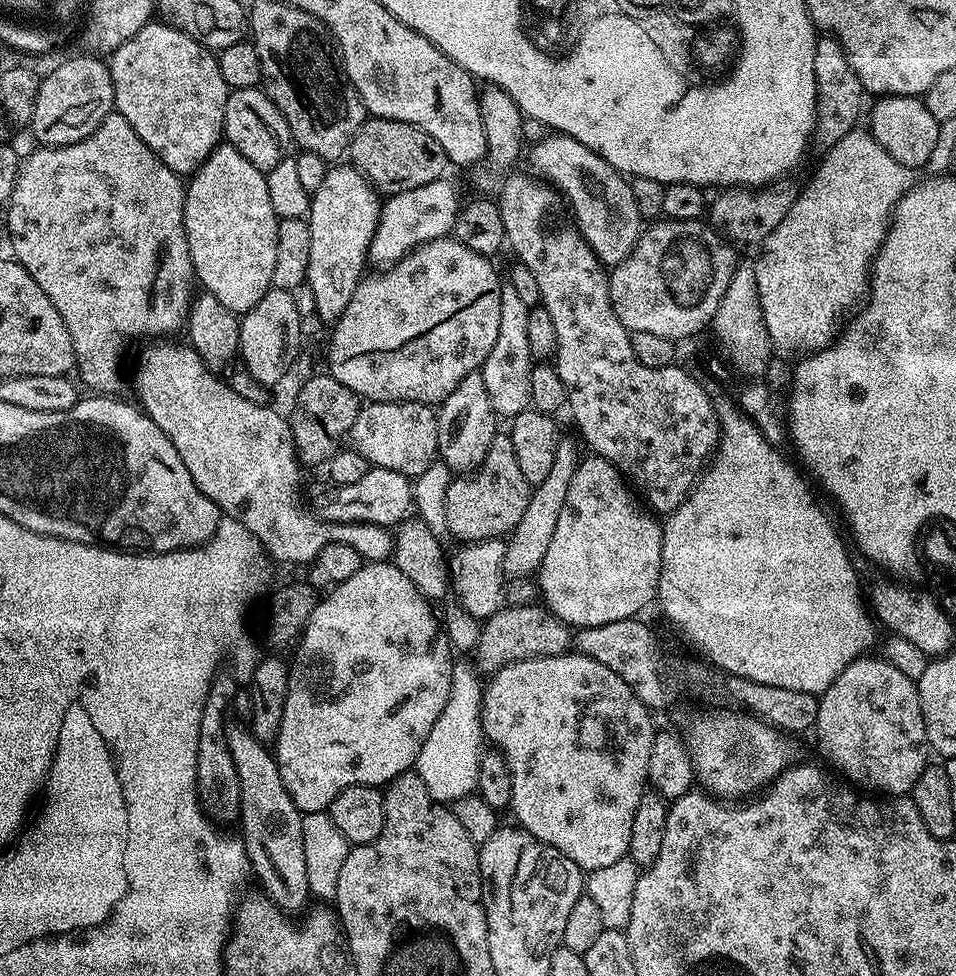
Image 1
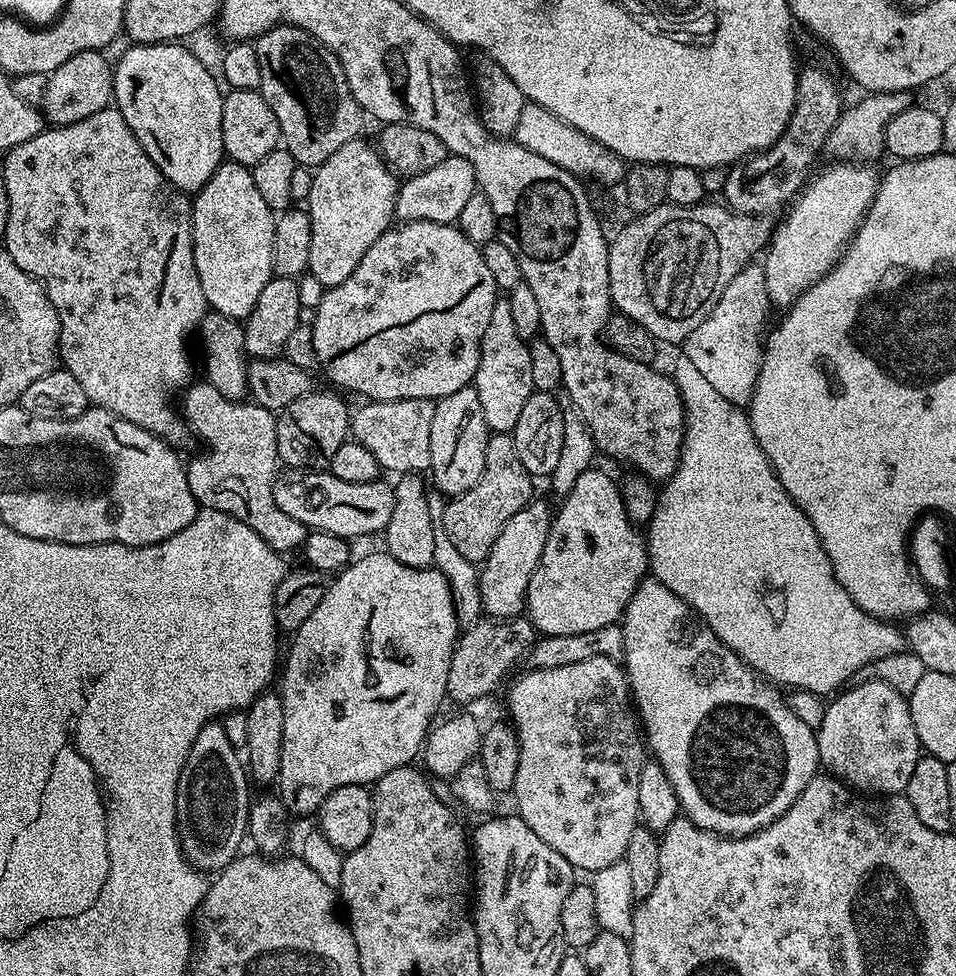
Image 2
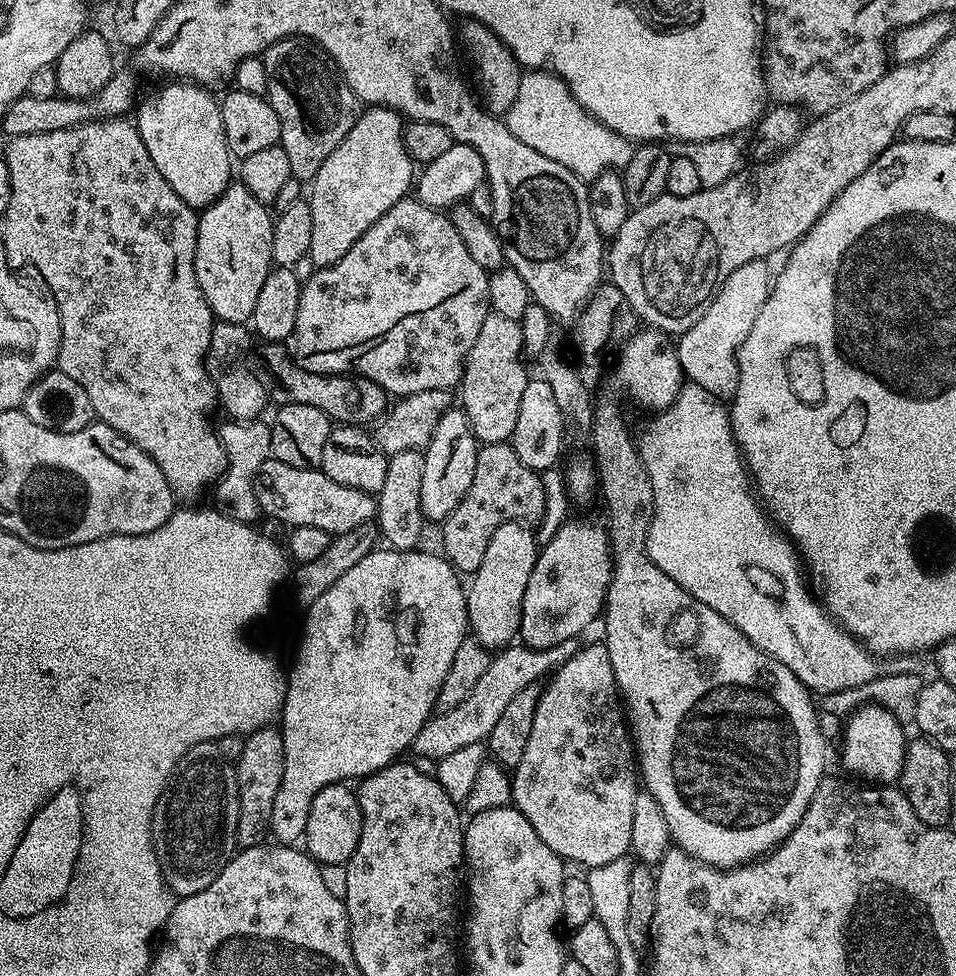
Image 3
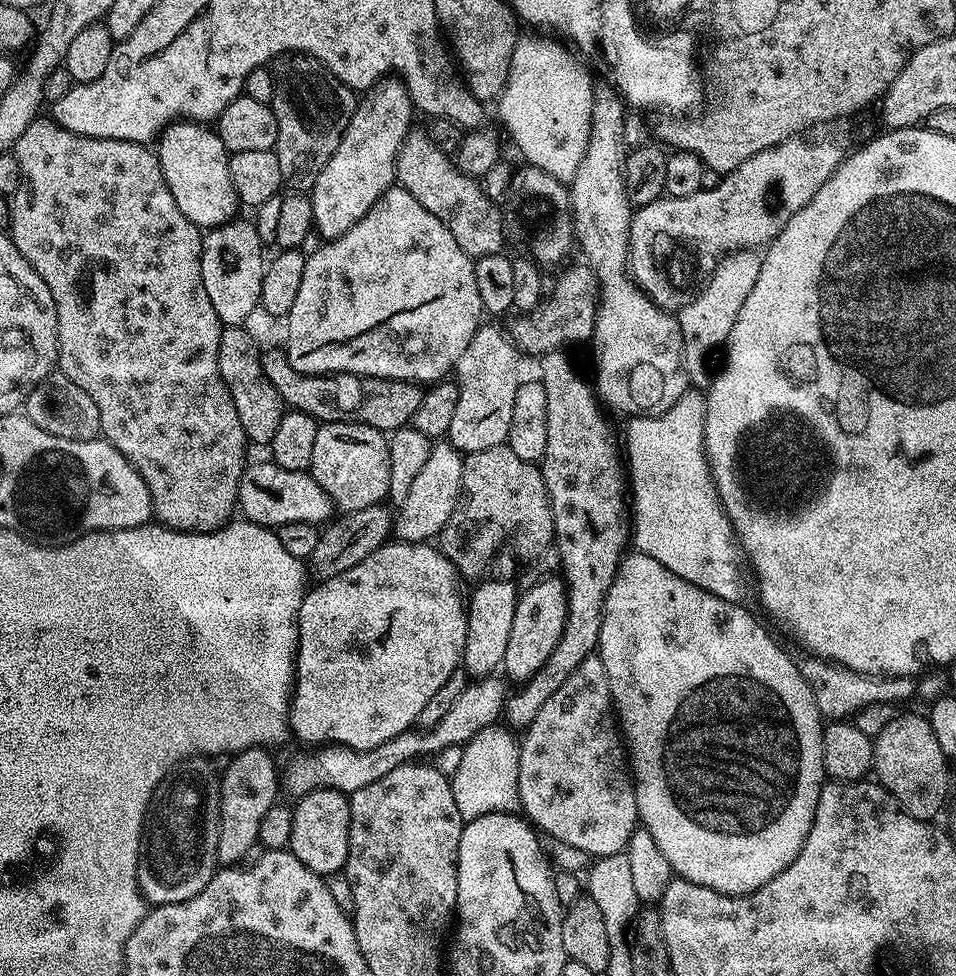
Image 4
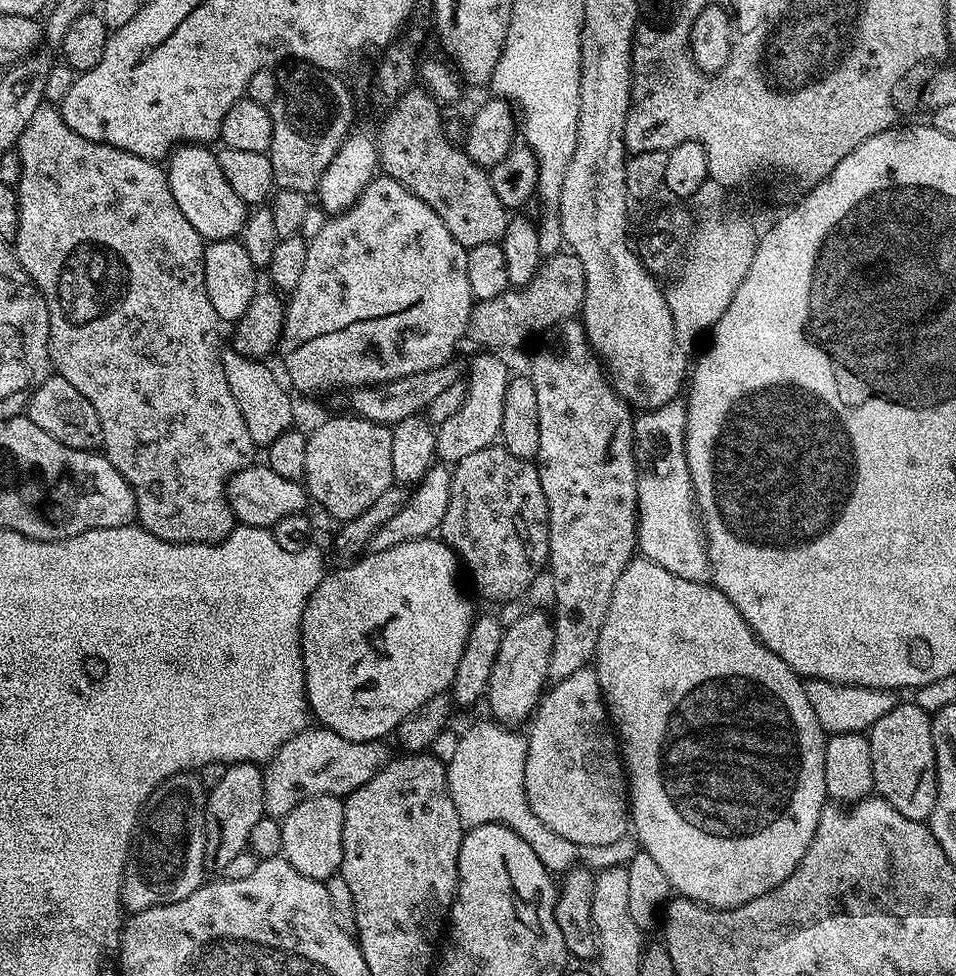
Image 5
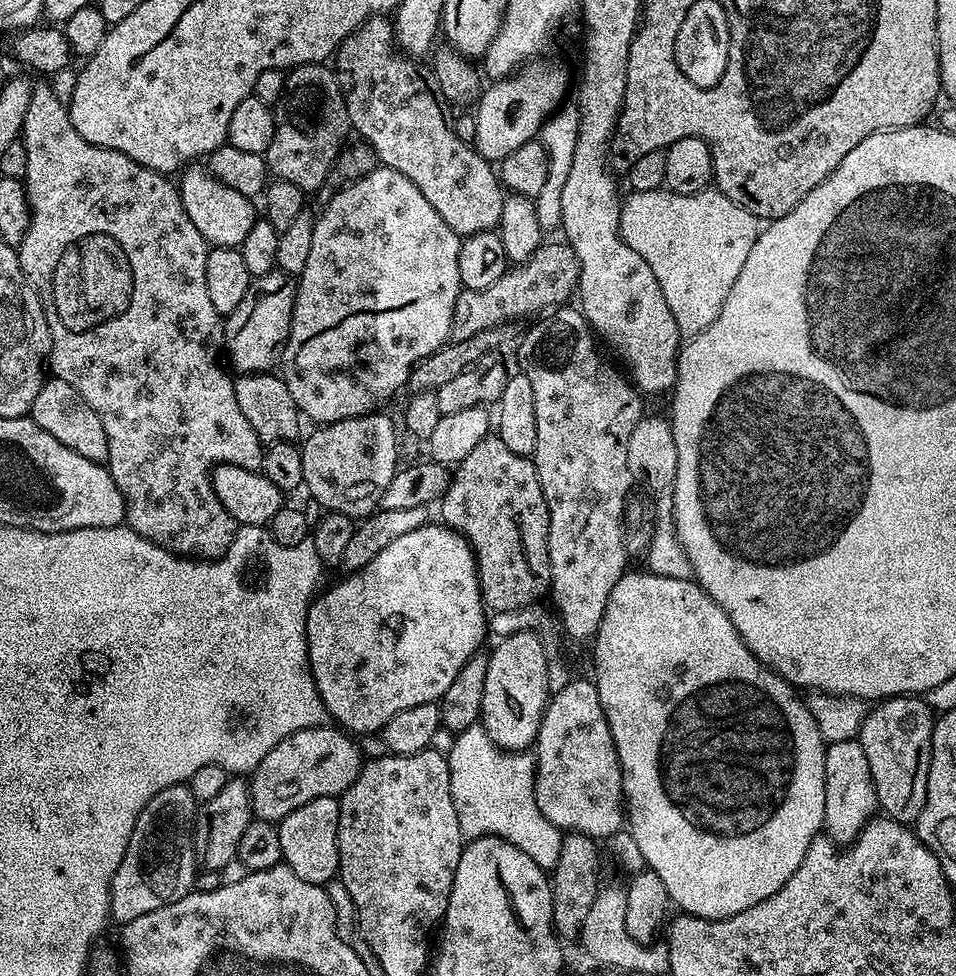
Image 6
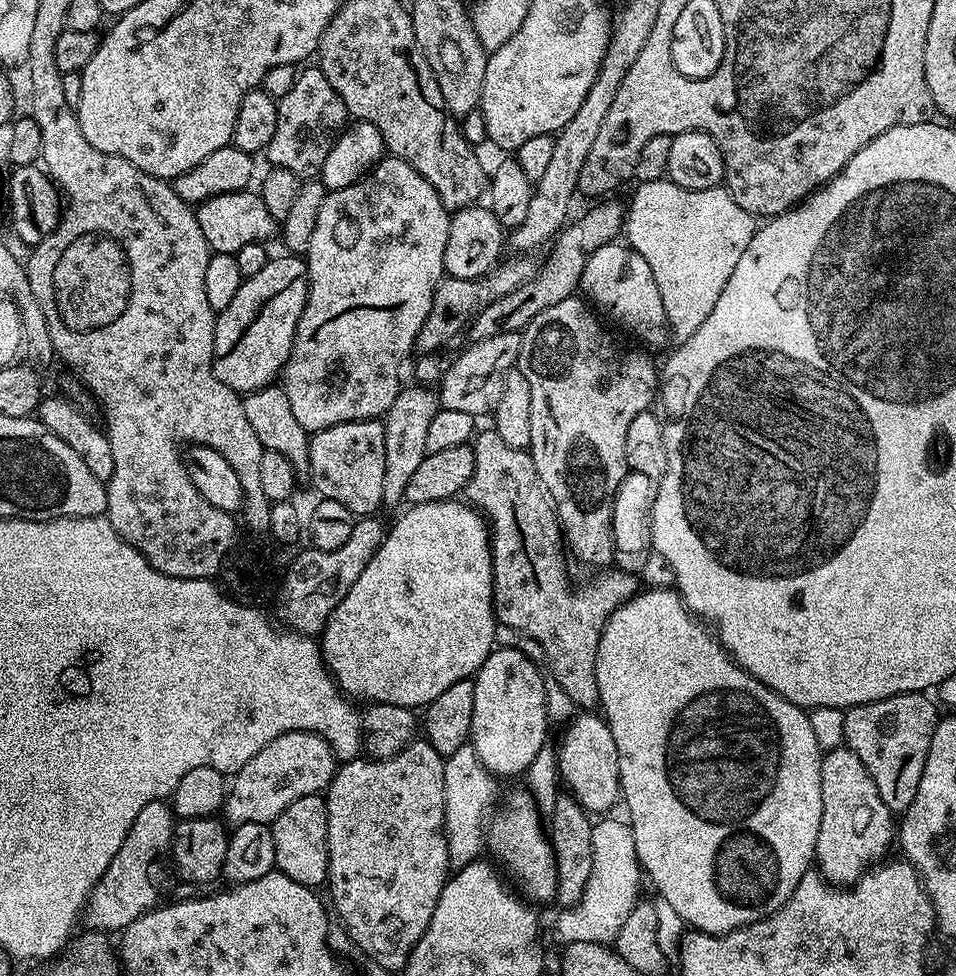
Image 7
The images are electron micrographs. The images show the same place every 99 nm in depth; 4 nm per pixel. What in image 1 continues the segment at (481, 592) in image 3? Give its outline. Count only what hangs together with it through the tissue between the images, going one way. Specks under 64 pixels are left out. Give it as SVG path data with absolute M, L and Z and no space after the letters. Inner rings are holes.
M561 438L558 442L558 450L554 450L554 466L550 466L550 474L546 474L543 482L532 488L522 519L518 521L518 526L514 526L514 530L507 537L502 565L505 577L528 576L531 572L533 575L539 569L542 558L546 558L550 538L554 538L558 514L562 514L562 506L566 503L566 494L570 491L570 478L574 478L576 465L582 459L582 452L576 449L577 441L573 440Z

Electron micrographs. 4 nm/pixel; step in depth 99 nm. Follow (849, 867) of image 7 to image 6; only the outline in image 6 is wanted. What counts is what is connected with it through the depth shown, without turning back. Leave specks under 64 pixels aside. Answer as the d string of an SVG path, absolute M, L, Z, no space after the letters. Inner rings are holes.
M859 739L834 742L824 749L824 781L826 782L826 810L823 831L827 839L837 846L851 845L864 831L868 821L877 815L876 791L866 762L866 750Z

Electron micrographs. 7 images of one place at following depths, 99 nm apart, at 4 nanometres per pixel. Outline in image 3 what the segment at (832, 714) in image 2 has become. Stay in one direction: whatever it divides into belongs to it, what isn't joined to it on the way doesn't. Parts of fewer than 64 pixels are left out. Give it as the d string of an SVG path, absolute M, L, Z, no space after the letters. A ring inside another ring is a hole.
M867 703L856 708L843 721L842 735L838 741L840 760L844 768L853 777L876 786L892 786L900 779L904 765L904 750L906 747L905 725L898 717L880 704Z

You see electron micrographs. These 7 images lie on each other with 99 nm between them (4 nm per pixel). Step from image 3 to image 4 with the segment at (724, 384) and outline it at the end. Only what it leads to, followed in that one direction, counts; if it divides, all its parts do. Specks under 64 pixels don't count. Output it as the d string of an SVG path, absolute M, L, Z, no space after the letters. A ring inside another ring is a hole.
M745 250L725 255L714 274L705 284L699 296L680 309L678 319L682 330L682 358L684 373L688 375L689 385L696 390L704 390L712 383L713 373L708 372L708 355L716 347L727 345L736 319L740 316L742 304L750 298L754 284L758 282L761 257L755 251Z

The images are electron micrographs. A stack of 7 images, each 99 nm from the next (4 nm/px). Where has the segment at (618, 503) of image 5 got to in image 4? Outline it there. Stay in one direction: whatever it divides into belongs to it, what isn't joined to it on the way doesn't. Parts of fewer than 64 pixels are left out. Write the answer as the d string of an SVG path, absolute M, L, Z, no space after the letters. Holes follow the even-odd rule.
M563 351L548 352L542 358L542 364L544 364L544 376L542 375L542 383L546 390L546 410L548 414L548 422L546 424L546 454L542 463L539 465L541 474L544 475L544 481L546 482L546 490L548 491L548 500L552 504L552 521L556 527L556 534L554 537L554 543L561 548L561 562L562 562L562 576L568 586L568 618L566 620L566 626L562 630L562 638L558 638L558 646L554 650L554 654L550 654L550 658L546 658L546 662L542 662L542 666L527 680L523 681L522 686L516 693L509 695L504 702L504 711L502 713L502 720L509 729L527 730L530 726L530 722L534 722L534 717L537 716L538 710L542 710L542 706L550 699L550 694L554 694L554 690L558 690L558 686L562 686L562 682L566 682L566 678L570 678L570 674L574 674L574 670L578 670L578 666L582 666L584 659L590 655L593 655L597 651L600 642L600 627L604 621L604 599L606 594L610 590L612 580L616 576L616 571L620 565L622 557L625 555L626 549L624 549L624 508L622 506L623 492L620 490L620 476L622 480L622 466L621 457L620 460L616 457L616 448L612 445L612 436L608 433L608 426L604 422L605 413L602 411L601 405L598 403L598 397L594 391L593 385L588 384L579 376L578 373L572 369L572 364L567 360Z

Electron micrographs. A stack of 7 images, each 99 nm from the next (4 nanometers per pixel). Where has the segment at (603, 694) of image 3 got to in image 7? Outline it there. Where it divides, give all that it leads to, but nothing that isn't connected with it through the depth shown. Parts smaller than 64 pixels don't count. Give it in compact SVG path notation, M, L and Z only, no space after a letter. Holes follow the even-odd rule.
M584 710L572 716L568 720L564 732L564 737L559 738L556 749L558 780L573 798L584 807L584 811L589 814L608 814L615 806L616 800L621 799L620 791L620 771L618 770L618 746L614 746L614 734L610 734L610 726L603 715L592 710Z

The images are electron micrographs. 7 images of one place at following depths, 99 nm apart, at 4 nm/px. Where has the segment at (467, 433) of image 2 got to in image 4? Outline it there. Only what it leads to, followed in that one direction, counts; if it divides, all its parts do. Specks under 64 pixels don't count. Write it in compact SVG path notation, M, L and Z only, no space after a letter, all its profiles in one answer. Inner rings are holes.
M450 442L433 443L430 458L426 458L426 466L422 466L418 478L414 478L410 486L410 494L406 494L406 498L398 506L398 513L394 518L395 535L409 544L428 542L439 537L450 514L454 514L456 505L460 503L463 473L464 456L460 449Z

